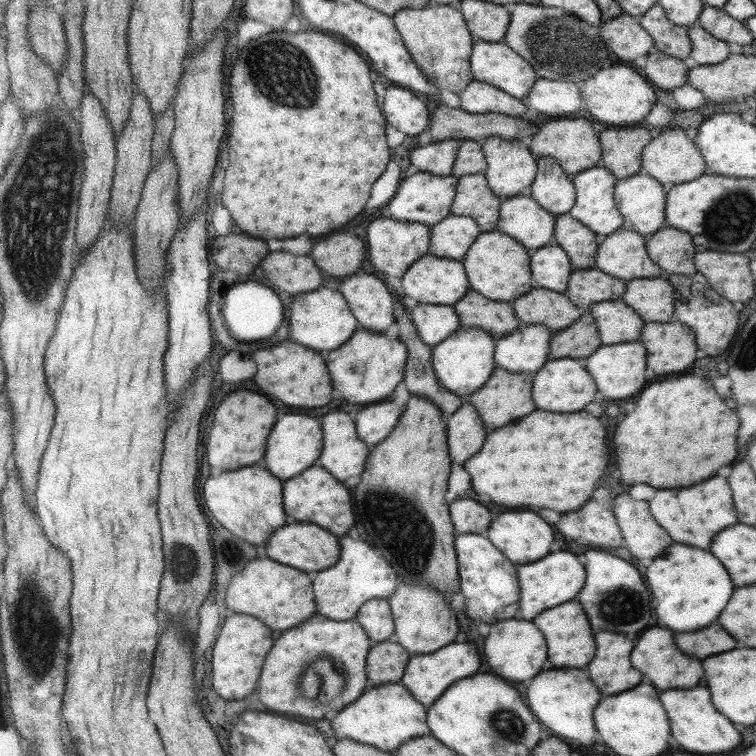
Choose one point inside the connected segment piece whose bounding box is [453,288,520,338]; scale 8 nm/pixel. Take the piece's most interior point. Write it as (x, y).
(497, 318)

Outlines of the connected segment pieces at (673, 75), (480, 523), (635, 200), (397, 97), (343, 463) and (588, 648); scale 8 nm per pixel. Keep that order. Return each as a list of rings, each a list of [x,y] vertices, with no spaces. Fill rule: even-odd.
[[[659,50],[647,53],[643,74],[650,84],[655,84],[663,90],[671,90],[686,84],[688,68],[682,60],[674,56],[667,56]]]
[[[460,498],[450,502],[448,509],[454,532],[457,533],[479,534],[487,530],[491,522],[489,510],[469,498]]]
[[[641,172],[624,179],[616,179],[614,201],[616,209],[621,213],[623,219],[622,228],[635,231],[644,237],[657,232],[665,226],[665,196],[666,193],[663,192],[661,183]]]
[[[399,86],[387,88],[381,112],[391,126],[395,126],[406,136],[418,137],[425,135],[427,131],[430,118],[427,108],[409,90],[403,90]]]
[[[329,412],[321,418],[322,450],[315,466],[325,468],[337,480],[359,476],[370,447],[357,438],[355,422],[345,412]]]
[[[565,602],[555,608],[549,608],[547,612],[541,612],[531,620],[541,634],[545,636],[546,657],[553,666],[573,666],[573,668],[583,668],[587,662],[593,658],[595,644],[593,644],[593,634],[589,628],[589,622],[577,602]]]

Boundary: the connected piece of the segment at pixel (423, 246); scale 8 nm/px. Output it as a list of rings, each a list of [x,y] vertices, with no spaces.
[[[377,218],[367,226],[367,258],[377,272],[401,278],[415,260],[428,254],[430,227],[424,224],[401,222],[393,218]]]

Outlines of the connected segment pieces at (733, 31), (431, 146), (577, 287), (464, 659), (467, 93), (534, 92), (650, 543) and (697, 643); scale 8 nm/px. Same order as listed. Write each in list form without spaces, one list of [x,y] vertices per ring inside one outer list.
[[[705,5],[699,12],[695,24],[709,32],[717,40],[741,45],[751,44],[752,36],[744,21],[731,18],[723,9]]]
[[[445,139],[415,147],[409,153],[411,167],[432,175],[451,175],[461,141],[462,139]]]
[[[573,269],[565,296],[580,310],[593,303],[621,299],[626,281],[609,276],[599,269]]]
[[[453,642],[438,648],[435,652],[427,654],[411,655],[404,668],[405,674],[399,682],[405,686],[415,700],[418,700],[423,706],[428,707],[435,702],[447,690],[453,682],[467,678],[477,672],[481,664],[479,652],[475,650],[473,644],[469,642]]]
[[[471,80],[458,94],[460,109],[471,114],[499,113],[514,117],[525,115],[526,107],[521,99],[479,80]]]
[[[537,77],[527,93],[527,106],[538,113],[565,117],[579,110],[581,96],[575,84]]]
[[[619,494],[613,500],[613,514],[623,540],[635,558],[655,558],[663,548],[673,544],[663,528],[655,524],[643,500],[631,500],[627,494]]]
[[[709,624],[709,628],[697,630],[697,632],[675,632],[675,644],[681,652],[695,656],[699,660],[717,654],[717,652],[727,652],[735,648],[735,640],[719,626],[719,624]]]

